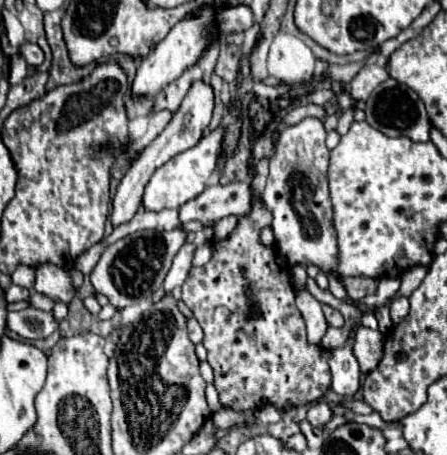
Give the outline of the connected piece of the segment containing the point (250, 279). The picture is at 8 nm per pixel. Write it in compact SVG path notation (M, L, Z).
M252 200L252 212L248 216L242 216L236 230L226 238L226 240L216 240L212 242L214 246L214 256L212 260L202 266L202 268L190 268L188 272L188 278L186 282L182 284L182 302L194 312L194 318L200 322L202 330L204 330L204 348L208 350L208 364L212 366L214 370L214 386L220 394L220 402L226 406L226 408L232 408L232 410L254 410L254 408L260 408L264 404L276 404L278 408L284 408L284 404L288 402L290 406L298 406L298 404L310 404L314 400L318 400L328 388L330 388L330 368L328 368L328 358L330 358L330 352L320 348L320 346L310 346L306 342L306 326L304 326L304 320L296 308L296 302L294 302L294 288L292 288L292 282L290 282L290 272L288 272L288 264L284 264L284 258L278 254L278 250L268 250L266 246L262 246L258 234L260 234L260 228L262 226L270 226L272 222L272 214L258 202L258 200Z

